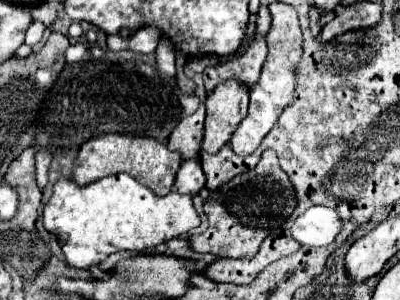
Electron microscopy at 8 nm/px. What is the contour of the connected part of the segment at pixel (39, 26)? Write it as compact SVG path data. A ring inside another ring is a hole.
M33 21L25 33L25 45L33 47L37 41L41 41L41 35L45 31L45 25L41 21Z

